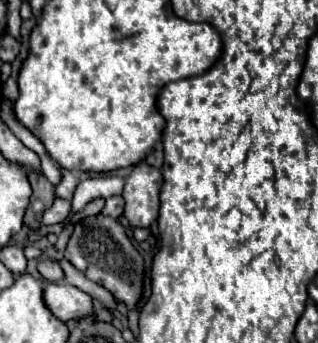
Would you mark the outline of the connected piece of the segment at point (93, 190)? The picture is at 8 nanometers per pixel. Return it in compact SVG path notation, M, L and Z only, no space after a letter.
M118 175L112 177L92 177L80 181L76 187L74 199L72 199L72 213L84 209L84 205L96 197L110 197L110 195L120 195L124 189L124 179Z

